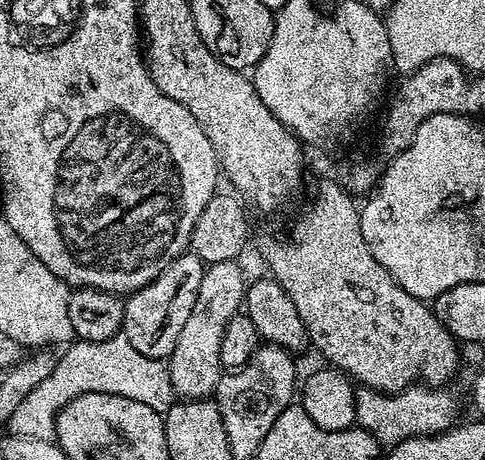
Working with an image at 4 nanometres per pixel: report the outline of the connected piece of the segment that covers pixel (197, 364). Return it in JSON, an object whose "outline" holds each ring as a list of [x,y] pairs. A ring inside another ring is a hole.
{"outline":[[[231,259],[205,266],[194,309],[190,309],[186,326],[182,333],[178,333],[178,345],[174,345],[172,354],[166,360],[172,387],[181,400],[207,399],[215,392],[222,374],[222,333],[226,333],[226,325],[230,325],[244,305],[246,278],[240,265],[237,260]]]}

